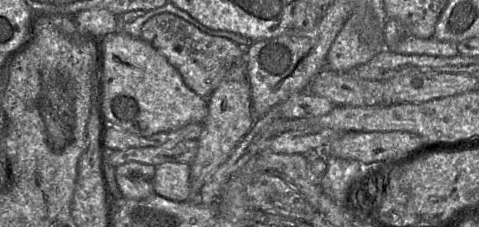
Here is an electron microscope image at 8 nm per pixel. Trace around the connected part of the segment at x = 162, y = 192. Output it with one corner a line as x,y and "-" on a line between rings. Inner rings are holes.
165,162
156,166
153,187
156,194
166,199
190,200
190,164

